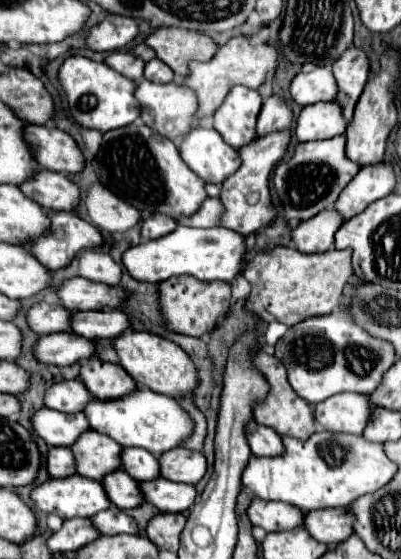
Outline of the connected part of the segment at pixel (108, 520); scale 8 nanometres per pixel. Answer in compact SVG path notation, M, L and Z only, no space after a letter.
M118 507L100 511L100 515L94 515L92 521L102 535L118 535L118 533L134 535L136 533L136 523L132 523L132 519L128 519L128 515Z

